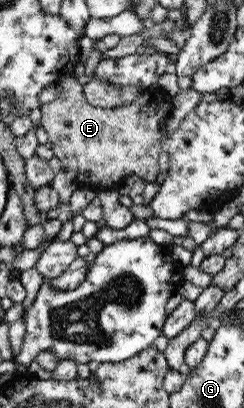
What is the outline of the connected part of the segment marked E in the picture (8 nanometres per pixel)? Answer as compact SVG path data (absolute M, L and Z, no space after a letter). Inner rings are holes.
M73 77L61 78L58 84L60 94L52 102L41 104L41 122L47 132L47 140L51 144L54 155L60 159L63 170L69 175L86 176L89 185L100 184L105 188L114 188L130 175L141 177L146 182L157 180L160 172L159 160L165 144L162 132L150 124L146 126L146 112L140 102L132 101L129 105L114 108L98 108L88 104L82 85Z

